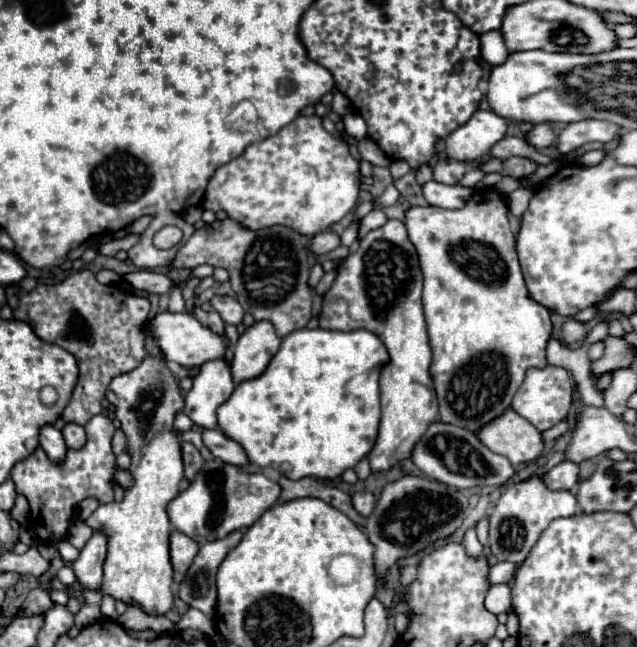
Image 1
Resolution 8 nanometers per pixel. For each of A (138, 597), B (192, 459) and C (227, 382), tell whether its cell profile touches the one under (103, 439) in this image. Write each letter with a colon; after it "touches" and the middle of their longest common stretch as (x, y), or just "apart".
A: touches (130, 478)
B: apart
C: apart

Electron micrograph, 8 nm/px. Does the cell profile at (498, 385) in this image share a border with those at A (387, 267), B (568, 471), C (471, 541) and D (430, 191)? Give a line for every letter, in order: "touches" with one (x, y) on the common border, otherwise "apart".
A: touches (424, 318)
B: apart
C: apart
D: touches (455, 208)

